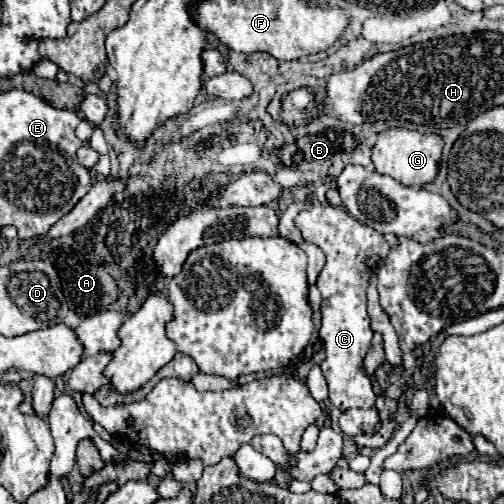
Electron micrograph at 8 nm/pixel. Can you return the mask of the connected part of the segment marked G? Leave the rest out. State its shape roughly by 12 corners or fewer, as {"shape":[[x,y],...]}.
{"shape":[[396,127],[372,149],[378,173],[402,185],[436,179],[444,141]]}

